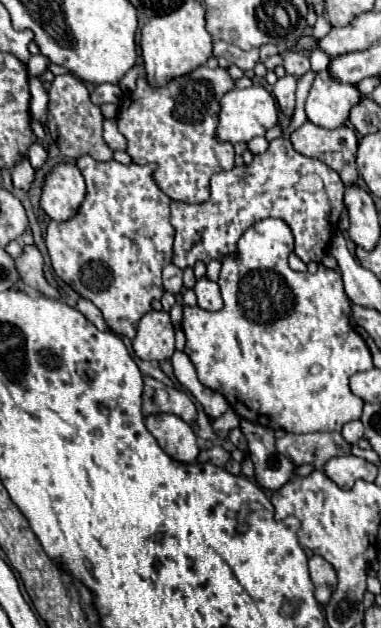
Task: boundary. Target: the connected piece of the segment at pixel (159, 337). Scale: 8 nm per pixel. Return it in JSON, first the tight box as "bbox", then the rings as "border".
{"bbox":[133,311,175,361],"border":[[[149,311],[143,315],[137,327],[137,337],[133,339],[133,349],[139,359],[145,361],[167,361],[175,353],[175,333],[173,333],[173,323],[169,319],[167,311]]]}

